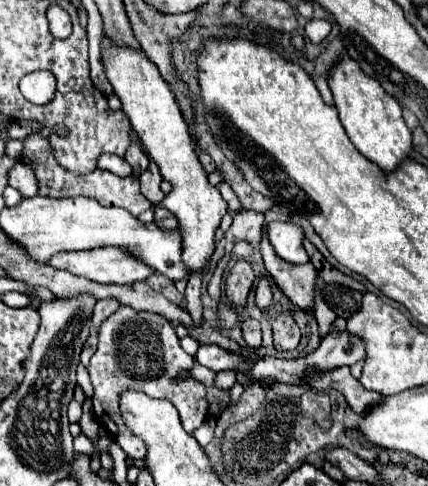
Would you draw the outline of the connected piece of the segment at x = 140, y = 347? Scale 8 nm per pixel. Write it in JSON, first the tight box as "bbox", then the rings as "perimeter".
{"bbox":[89,306,209,458],"perimeter":[[[121,306],[117,312],[113,312],[113,316],[103,320],[97,336],[99,336],[97,352],[93,354],[89,364],[91,382],[95,386],[93,410],[97,422],[115,436],[117,444],[125,450],[127,456],[145,458],[147,450],[143,450],[143,440],[133,436],[133,432],[129,432],[129,428],[125,428],[125,422],[121,420],[119,414],[121,392],[135,390],[135,392],[145,392],[151,398],[165,398],[173,402],[173,406],[179,410],[181,424],[189,434],[193,434],[193,430],[203,424],[203,420],[209,414],[205,388],[201,388],[197,380],[185,380],[185,382],[173,380],[173,376],[177,374],[181,376],[185,368],[193,368],[195,358],[189,356],[179,346],[179,338],[169,320],[165,320],[161,314],[143,310],[137,312],[129,306]]]}

